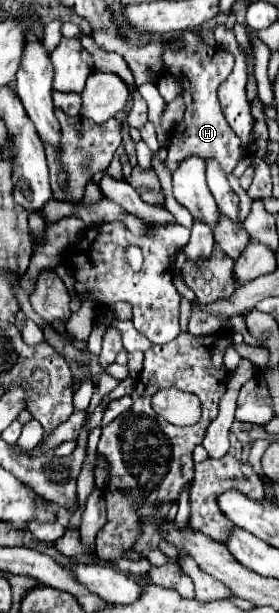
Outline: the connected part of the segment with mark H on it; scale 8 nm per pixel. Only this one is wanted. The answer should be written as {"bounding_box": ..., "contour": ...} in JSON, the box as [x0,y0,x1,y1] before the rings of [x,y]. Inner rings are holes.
{"bounding_box":[163,33,251,173],"contour":[[[181,33],[177,37],[177,41],[185,41],[185,49],[179,49],[179,51],[169,49],[169,51],[165,51],[163,61],[165,61],[167,71],[181,79],[187,109],[185,109],[183,121],[179,121],[173,127],[171,143],[167,147],[169,155],[165,159],[165,165],[171,171],[171,169],[175,169],[179,165],[181,159],[185,159],[189,155],[197,155],[197,157],[201,157],[205,161],[209,161],[209,159],[221,161],[221,167],[225,169],[225,173],[231,173],[233,167],[237,165],[237,161],[251,153],[251,147],[243,145],[241,139],[235,135],[235,131],[225,121],[225,115],[221,113],[221,105],[219,105],[219,97],[217,97],[217,87],[231,73],[235,59],[225,49],[209,47],[195,33]]]}

